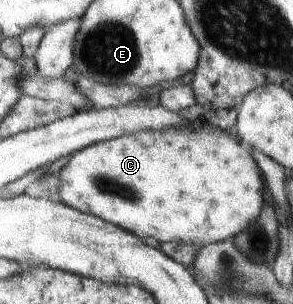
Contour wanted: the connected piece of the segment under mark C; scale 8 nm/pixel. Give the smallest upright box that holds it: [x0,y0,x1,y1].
[57,119,268,248]

